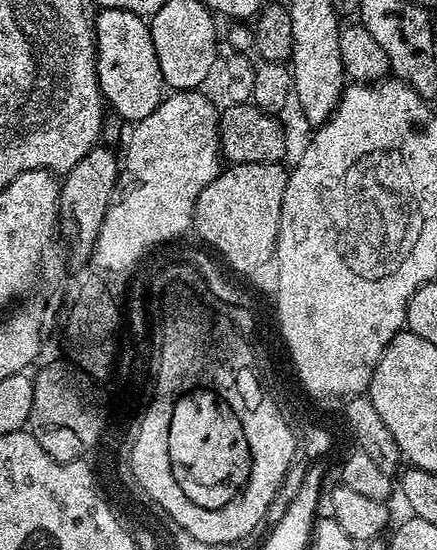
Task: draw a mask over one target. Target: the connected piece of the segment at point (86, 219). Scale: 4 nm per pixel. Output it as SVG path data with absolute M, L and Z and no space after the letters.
M107 145L92 147L61 179L59 205L62 214L71 218L71 223L75 226L75 239L83 251L90 252L94 248L97 233L101 233L102 221L105 219L105 209L111 207L111 198L119 180L121 163L111 150Z

